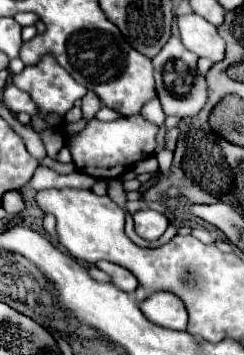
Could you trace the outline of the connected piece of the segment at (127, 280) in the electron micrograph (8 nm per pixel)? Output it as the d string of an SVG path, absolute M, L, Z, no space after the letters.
M98 262L96 264L100 270L108 272L112 276L112 282L124 290L124 292L134 292L136 286L138 286L138 280L134 278L134 274L130 274L130 270L118 266L118 264L110 264L110 262Z

